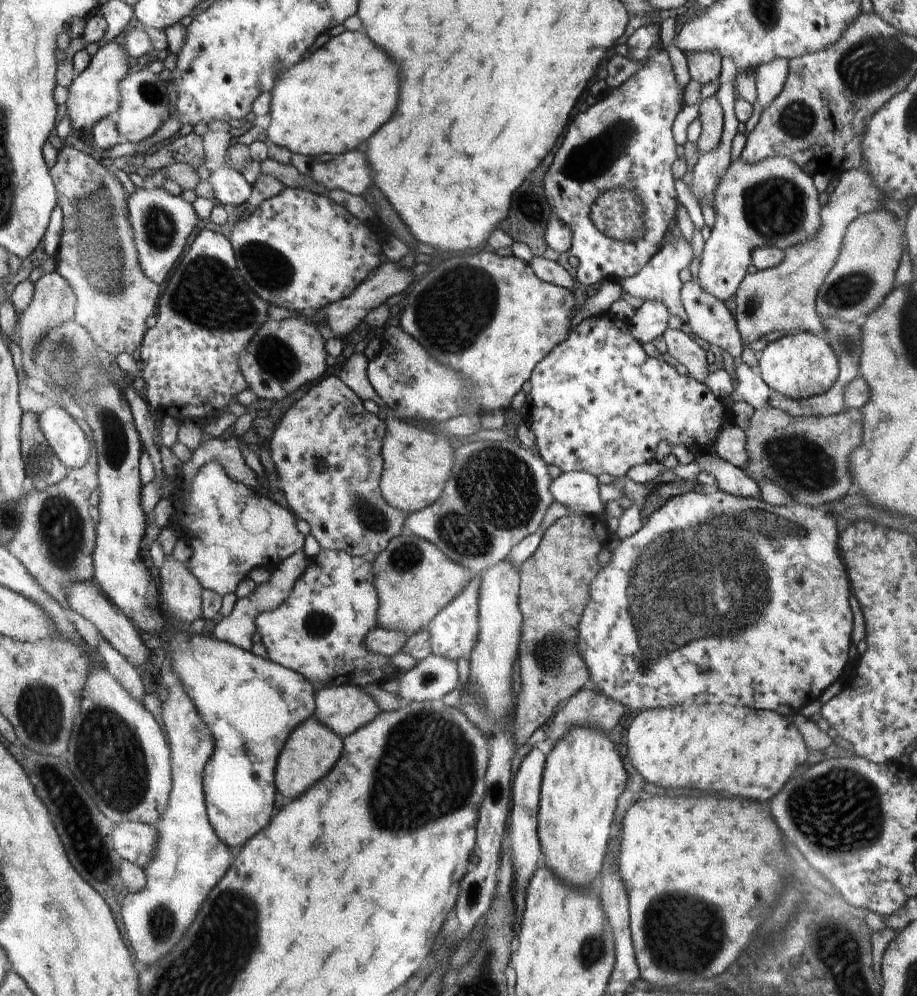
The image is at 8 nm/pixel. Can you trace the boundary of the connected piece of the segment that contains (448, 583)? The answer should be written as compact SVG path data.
M404 530L382 552L371 557L373 584L377 593L377 627L399 631L408 637L428 630L434 616L463 590L473 574L449 560L430 542Z

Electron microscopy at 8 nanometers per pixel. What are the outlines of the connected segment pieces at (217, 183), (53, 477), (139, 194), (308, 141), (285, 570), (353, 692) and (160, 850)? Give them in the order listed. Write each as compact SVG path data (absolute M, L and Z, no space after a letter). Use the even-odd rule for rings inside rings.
M228 166L211 170L208 183L211 183L214 197L220 205L240 207L252 195L253 186L248 184L241 172L230 169Z
M24 413L21 417L19 440L26 477L33 479L37 475L45 476L49 486L66 478L69 471L43 438L36 414Z
M148 185L136 189L129 199L129 219L135 234L141 269L155 284L165 283L170 270L182 254L188 237L196 229L199 219L194 208L182 196L173 196L164 188Z
M345 31L331 37L322 48L314 50L310 58L304 58L289 67L282 79L271 91L270 126L266 130L267 142L286 148L290 153L312 157L360 149L368 138L392 116L398 100L398 72L392 60L380 52L364 33Z
M300 550L282 561L276 570L272 570L272 577L267 583L258 585L248 597L238 598L232 613L228 617L224 617L222 622L212 630L213 638L219 642L240 647L244 651L251 650L253 647L252 635L256 631L254 623L256 616L262 614L262 612L272 612L272 610L276 610L278 606L281 606L286 601L296 580L308 567L309 560L310 558L304 554L303 550Z
M328 685L315 692L314 721L344 738L371 724L382 712L373 698L350 685Z
M179 679L174 686L167 688L165 700L162 701L162 719L168 737L167 744L171 751L172 791L167 808L154 825L154 828L158 830L158 846L155 848L155 855L151 862L143 869L146 878L144 889L136 893L129 892L122 902L122 922L126 927L128 942L142 964L154 964L180 941L181 936L192 924L198 910L204 904L204 900L212 888L215 888L226 875L233 860L231 849L210 825L205 804L203 779L206 764L214 753L214 738Z

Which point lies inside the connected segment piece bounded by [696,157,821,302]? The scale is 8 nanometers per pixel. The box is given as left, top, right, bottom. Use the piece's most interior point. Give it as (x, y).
(774, 202)

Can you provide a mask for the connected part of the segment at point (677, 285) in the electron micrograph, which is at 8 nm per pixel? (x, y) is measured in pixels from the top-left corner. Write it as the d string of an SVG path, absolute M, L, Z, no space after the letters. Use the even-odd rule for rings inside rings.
M680 236L674 243L664 244L635 276L624 279L620 282L620 286L624 292L634 298L662 302L670 314L679 317L683 322L688 322L691 320L691 316L681 299L681 291L685 284L680 279L680 272L683 269L688 269L692 260L693 249L691 244L686 242L683 236Z

